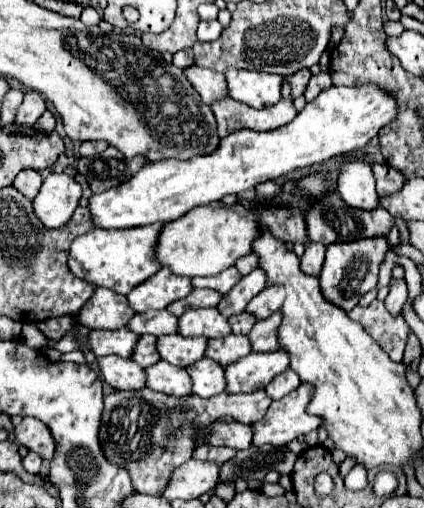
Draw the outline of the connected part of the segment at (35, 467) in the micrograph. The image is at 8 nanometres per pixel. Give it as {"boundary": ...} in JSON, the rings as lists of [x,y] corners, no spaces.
{"boundary":[[[29,452],[29,454],[21,460],[21,464],[23,464],[23,468],[25,468],[29,474],[39,474],[39,468],[41,468],[41,458],[39,458],[39,454]]]}

